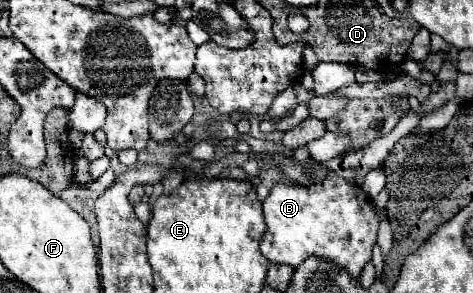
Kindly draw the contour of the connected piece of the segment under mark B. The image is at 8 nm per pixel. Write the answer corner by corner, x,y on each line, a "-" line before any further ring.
332,173
332,177
328,177
326,181
316,183
316,185
276,183
264,201
264,221
266,221
266,231
264,231
264,237
260,243
260,251
268,261
298,267
298,263
302,263
306,257
320,255
320,257
328,257
334,263
348,269
348,273
352,277
358,277
364,263
372,257
372,247
376,243
378,223
380,223
380,219
376,217
376,213
372,209
370,199
364,195
364,191
358,185
350,185
346,179
342,179
334,173

